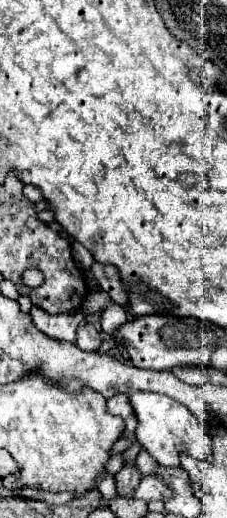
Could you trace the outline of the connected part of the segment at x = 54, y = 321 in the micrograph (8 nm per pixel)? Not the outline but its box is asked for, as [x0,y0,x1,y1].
[30,307,82,343]

